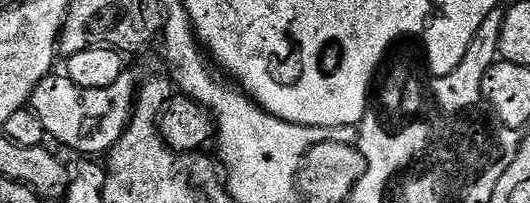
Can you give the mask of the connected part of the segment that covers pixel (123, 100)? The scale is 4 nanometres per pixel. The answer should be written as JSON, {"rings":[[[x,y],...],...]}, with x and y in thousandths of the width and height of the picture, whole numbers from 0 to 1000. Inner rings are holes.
{"rings":[[[236,345],[215,424],[192,424],[192,443],[149,433],[126,365],[106,369],[92,365],[70,424],[57,498],[58,542],[77,586],[89,665],[123,709],[136,749],[158,749],[151,759],[166,778],[187,773],[187,749],[209,749],[249,586],[260,448],[255,365],[249,345]]]}

